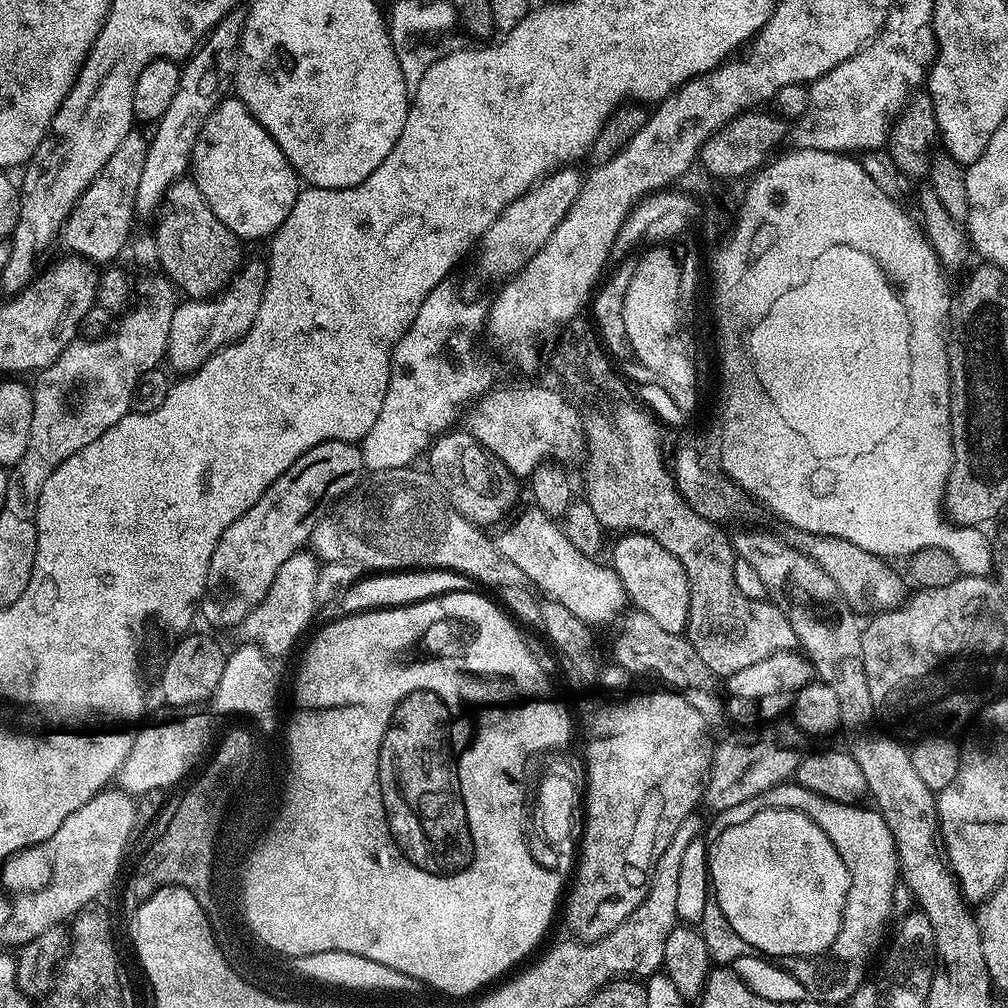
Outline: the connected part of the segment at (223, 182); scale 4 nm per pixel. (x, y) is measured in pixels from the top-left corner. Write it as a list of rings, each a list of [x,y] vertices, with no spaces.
[[[225,98],[206,118],[198,142],[194,142],[190,176],[210,210],[244,242],[275,234],[302,191],[302,181],[278,142],[266,134],[258,118],[238,98]]]

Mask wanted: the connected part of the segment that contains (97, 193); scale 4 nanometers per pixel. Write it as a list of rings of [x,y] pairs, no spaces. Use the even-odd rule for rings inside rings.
[[[139,131],[126,134],[126,138],[122,138],[122,146],[110,154],[110,162],[102,166],[98,178],[94,178],[94,182],[90,182],[88,189],[80,195],[58,237],[59,243],[64,243],[73,257],[94,264],[108,264],[115,261],[112,259],[122,250],[125,251],[134,229],[132,216],[137,215],[138,178],[142,178],[147,153],[148,140],[140,137]]]

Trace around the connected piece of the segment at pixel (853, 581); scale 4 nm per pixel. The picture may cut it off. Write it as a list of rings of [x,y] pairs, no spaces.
[[[796,532],[794,543],[799,552],[805,552],[819,568],[830,574],[830,578],[834,578],[844,599],[853,605],[859,606],[865,600],[873,604],[873,609],[887,610],[901,603],[900,576],[894,569],[887,568],[884,565],[887,563],[881,557],[863,552],[854,542],[833,536],[812,536],[809,532]]]

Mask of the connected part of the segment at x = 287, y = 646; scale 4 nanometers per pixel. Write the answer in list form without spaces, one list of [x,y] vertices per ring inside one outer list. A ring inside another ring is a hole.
[[[311,551],[296,552],[286,562],[282,562],[266,598],[244,620],[242,631],[251,643],[260,645],[269,657],[284,656],[300,640],[300,635],[308,628],[312,615],[318,610],[315,586],[321,568],[321,561]]]

